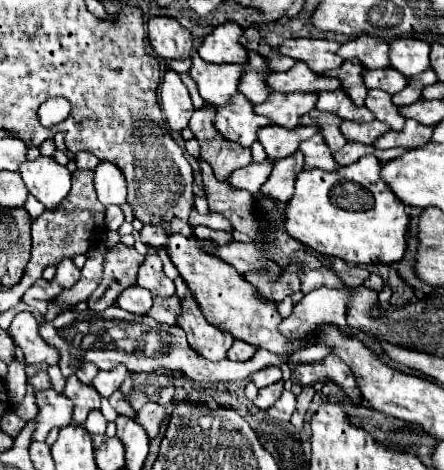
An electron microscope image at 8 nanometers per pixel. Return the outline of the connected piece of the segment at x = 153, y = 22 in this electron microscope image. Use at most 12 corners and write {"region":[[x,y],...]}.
{"region":[[168,16],[148,20],[154,56],[186,60],[192,34]]}

